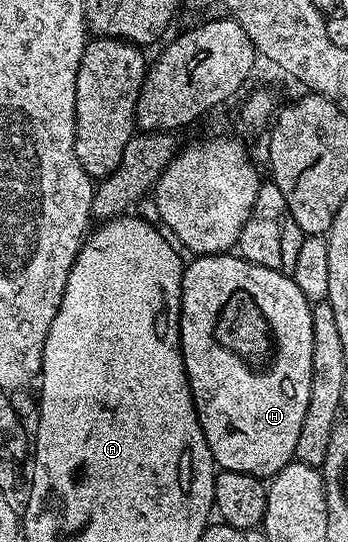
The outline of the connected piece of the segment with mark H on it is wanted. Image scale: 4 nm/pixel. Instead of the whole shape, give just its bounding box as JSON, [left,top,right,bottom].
[179,253,313,477]

